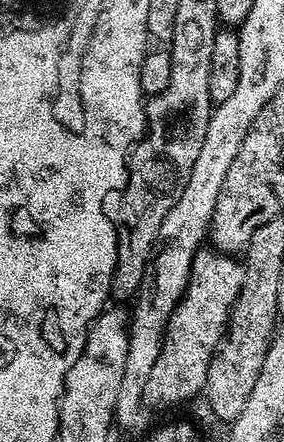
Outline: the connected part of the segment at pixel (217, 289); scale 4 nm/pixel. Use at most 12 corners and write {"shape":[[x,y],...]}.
{"shape":[[197,251],[146,407],[204,391],[243,288],[236,257]]}

